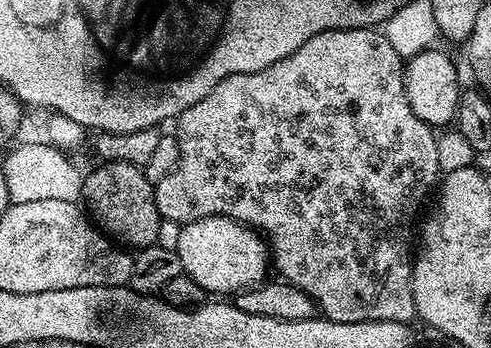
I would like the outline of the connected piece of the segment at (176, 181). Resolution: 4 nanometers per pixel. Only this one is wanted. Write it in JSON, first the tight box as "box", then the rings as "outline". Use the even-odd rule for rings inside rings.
{"box":[155,28,441,325],"outline":[[[378,28],[370,29],[326,29],[317,35],[313,35],[313,39],[305,39],[305,43],[301,47],[297,47],[297,51],[293,51],[293,55],[285,55],[285,59],[277,59],[277,63],[273,63],[269,67],[265,67],[261,71],[253,71],[252,73],[238,73],[237,75],[229,75],[229,79],[221,79],[221,83],[217,83],[217,87],[213,87],[213,91],[209,91],[209,95],[205,95],[205,99],[193,103],[193,107],[189,107],[177,119],[179,131],[177,138],[180,149],[180,157],[177,159],[175,169],[172,170],[167,177],[155,183],[155,198],[157,199],[157,211],[160,218],[165,220],[175,220],[181,226],[188,225],[191,221],[197,219],[205,219],[206,217],[232,217],[235,221],[248,226],[260,234],[272,237],[269,241],[269,257],[273,262],[275,269],[282,280],[288,281],[293,287],[297,287],[301,291],[305,291],[305,295],[309,295],[309,299],[315,301],[315,308],[326,320],[336,321],[337,323],[373,323],[374,321],[392,321],[393,323],[401,323],[407,325],[416,320],[417,314],[415,304],[413,303],[413,287],[411,286],[411,266],[413,264],[413,241],[411,245],[411,236],[416,236],[417,221],[415,225],[415,216],[419,213],[419,208],[423,205],[423,200],[427,197],[427,192],[436,188],[437,182],[441,177],[441,168],[439,169],[439,141],[435,138],[436,130],[432,126],[427,125],[421,119],[417,119],[417,115],[413,111],[413,107],[409,107],[409,99],[405,95],[405,79],[403,78],[403,70],[405,68],[405,59],[401,55],[397,55],[397,51],[393,51],[393,46],[389,44],[389,39],[385,39],[385,35]]]}

